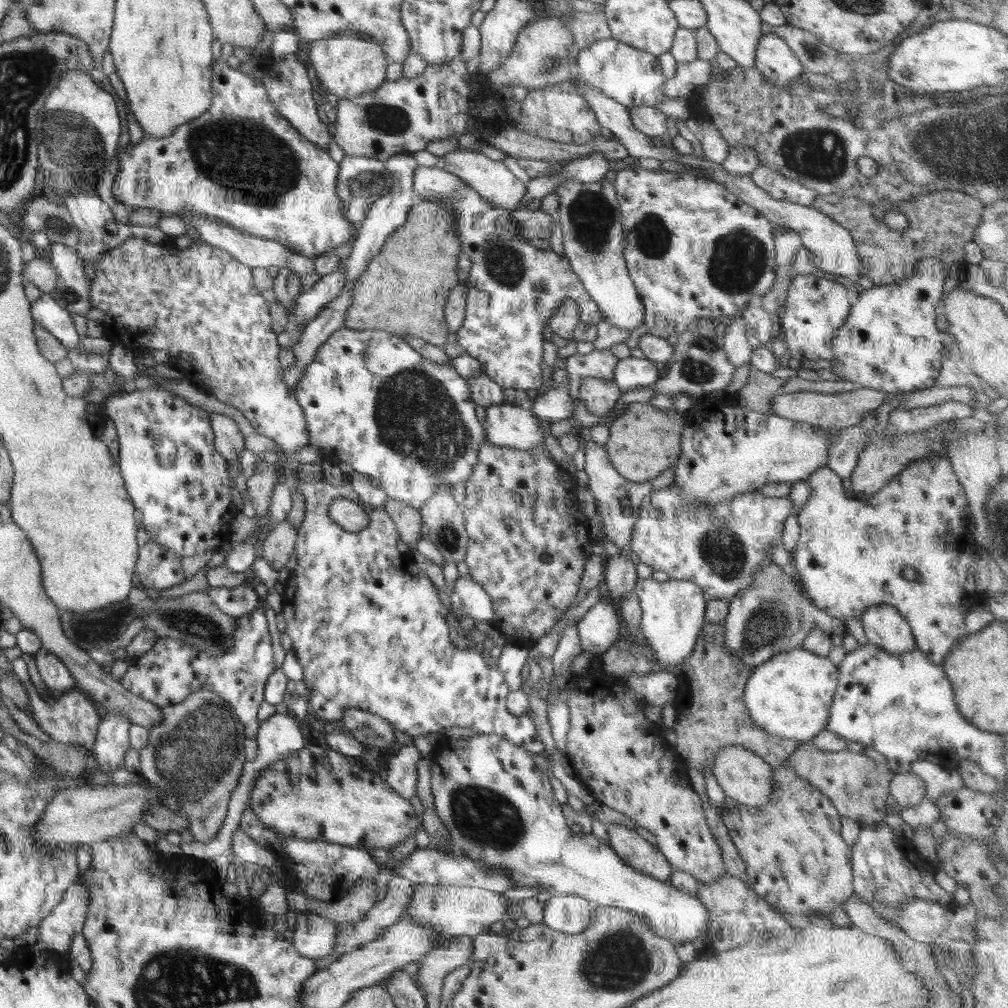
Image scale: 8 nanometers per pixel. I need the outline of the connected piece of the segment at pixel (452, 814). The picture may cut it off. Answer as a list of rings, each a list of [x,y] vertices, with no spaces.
[[[478,733],[466,739],[451,741],[448,746],[448,754],[446,750],[440,752],[440,758],[436,760],[436,764],[431,768],[431,790],[434,797],[434,806],[436,812],[442,820],[442,824],[446,826],[451,836],[451,842],[457,852],[469,856],[474,860],[481,860],[485,864],[485,868],[497,868],[497,870],[510,870],[509,878],[518,886],[537,886],[541,892],[550,892],[551,895],[575,895],[589,902],[592,910],[614,907],[625,908],[632,914],[637,913],[641,918],[645,918],[647,922],[655,929],[656,936],[670,939],[673,942],[692,942],[696,938],[706,938],[708,934],[708,911],[700,899],[695,895],[688,895],[681,890],[676,889],[667,881],[661,881],[647,874],[641,873],[639,870],[628,866],[607,844],[605,840],[599,838],[592,832],[588,834],[576,834],[568,826],[564,818],[561,804],[554,797],[552,787],[550,785],[547,772],[541,771],[534,763],[533,753],[528,752],[521,746],[516,746],[508,740],[498,736],[497,734]]]

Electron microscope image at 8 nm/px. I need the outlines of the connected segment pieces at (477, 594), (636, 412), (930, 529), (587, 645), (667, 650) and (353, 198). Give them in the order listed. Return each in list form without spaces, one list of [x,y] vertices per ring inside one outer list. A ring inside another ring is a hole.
[[[469,574],[457,578],[454,590],[460,597],[464,612],[470,614],[475,621],[494,620],[492,601],[488,593]]]
[[[650,403],[627,405],[622,416],[609,423],[609,438],[605,443],[608,457],[624,479],[642,484],[654,480],[663,470],[675,468],[681,455],[684,418],[677,412],[658,409]]]
[[[942,456],[937,460],[935,458],[932,460],[916,460],[910,463],[902,472],[896,473],[890,479],[890,482],[881,490],[878,490],[873,495],[872,500],[868,501],[848,498],[848,491],[845,491],[843,488],[841,478],[828,467],[815,470],[805,482],[810,487],[810,498],[796,514],[801,529],[797,547],[792,552],[794,559],[791,569],[805,590],[805,594],[809,596],[812,604],[826,612],[827,615],[840,619],[843,623],[846,622],[847,618],[861,617],[863,612],[867,611],[867,608],[872,605],[889,604],[890,606],[895,606],[911,626],[918,650],[935,665],[941,666],[941,662],[952,650],[954,643],[968,634],[964,624],[966,613],[972,610],[974,606],[980,606],[980,604],[984,604],[988,600],[988,595],[980,591],[976,586],[976,562],[973,555],[975,552],[975,540],[968,527],[964,527],[964,521],[962,520],[966,517],[966,510],[968,510],[966,505],[969,502],[964,488],[959,484],[959,480],[954,474],[951,462],[946,456]]]
[[[605,599],[591,606],[576,625],[581,648],[595,658],[606,652],[622,634],[618,610]]]
[[[650,577],[637,579],[633,592],[641,606],[640,637],[647,640],[659,667],[669,668],[686,660],[692,654],[706,623],[707,600],[704,598],[703,590],[691,580],[669,579],[661,582]]]
[[[346,155],[339,162],[339,173],[336,181],[336,194],[342,201],[342,215],[357,227],[366,219],[373,202],[389,192],[393,176],[388,172],[385,163],[368,156]]]

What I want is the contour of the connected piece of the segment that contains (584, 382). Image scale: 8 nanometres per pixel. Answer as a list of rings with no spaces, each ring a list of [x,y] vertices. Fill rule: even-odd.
[[[587,377],[581,380],[579,395],[585,409],[600,419],[614,409],[621,392],[613,380]]]

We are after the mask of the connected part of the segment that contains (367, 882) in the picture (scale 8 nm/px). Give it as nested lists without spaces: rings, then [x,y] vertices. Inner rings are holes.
[[[370,877],[358,879],[348,891],[348,896],[338,901],[338,906],[318,904],[314,913],[338,924],[356,924],[366,919],[368,910],[376,903],[376,883]]]

